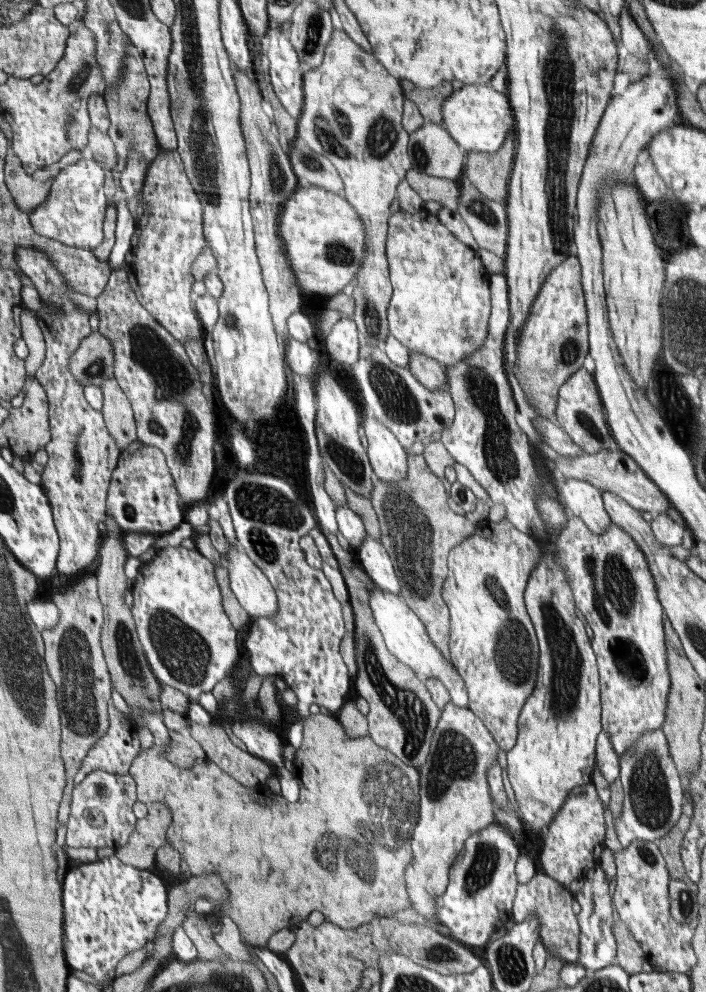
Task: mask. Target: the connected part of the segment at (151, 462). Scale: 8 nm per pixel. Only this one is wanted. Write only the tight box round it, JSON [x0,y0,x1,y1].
[106,439,185,535]

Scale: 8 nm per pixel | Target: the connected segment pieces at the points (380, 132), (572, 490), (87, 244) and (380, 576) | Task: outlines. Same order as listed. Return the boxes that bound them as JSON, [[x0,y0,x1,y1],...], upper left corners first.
[[297,24,413,348],[558,479,611,534],[33,160,107,250],[355,534,400,595]]

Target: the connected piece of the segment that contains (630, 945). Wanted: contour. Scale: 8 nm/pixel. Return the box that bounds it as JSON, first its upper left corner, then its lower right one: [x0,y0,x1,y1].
[614,919,644,975]

